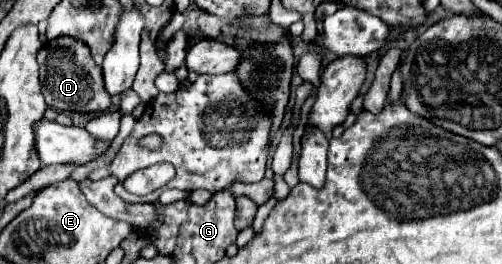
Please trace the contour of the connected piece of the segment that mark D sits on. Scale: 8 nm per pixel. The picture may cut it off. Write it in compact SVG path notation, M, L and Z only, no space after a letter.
M59 38L57 42L41 48L37 62L45 100L57 112L91 114L105 112L111 106L111 98L105 94L105 86L101 82L101 68L93 62L89 46L81 46L81 42L73 38Z

